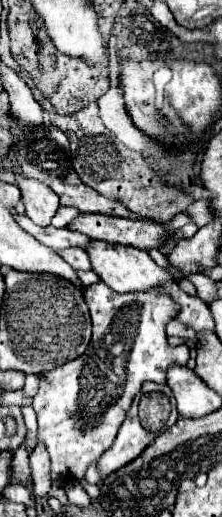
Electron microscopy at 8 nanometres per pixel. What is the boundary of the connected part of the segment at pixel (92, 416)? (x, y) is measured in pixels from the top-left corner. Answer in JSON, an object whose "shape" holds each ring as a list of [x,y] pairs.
{"shape":[[[103,281],[89,285],[85,289],[85,301],[93,319],[93,337],[83,355],[73,361],[67,361],[53,371],[39,375],[39,393],[33,397],[33,409],[39,421],[39,441],[45,443],[51,457],[51,479],[81,479],[87,471],[87,465],[95,461],[103,451],[107,451],[125,419],[131,399],[139,393],[141,383],[155,381],[165,383],[165,371],[171,363],[185,365],[189,361],[189,347],[179,345],[171,347],[167,343],[165,327],[179,313],[179,305],[167,295],[163,287],[151,289],[147,293],[117,293],[111,291]]]}

